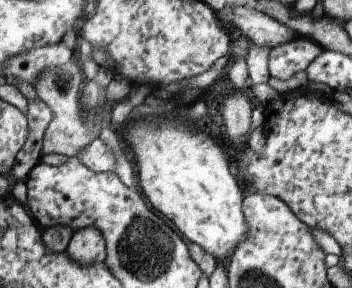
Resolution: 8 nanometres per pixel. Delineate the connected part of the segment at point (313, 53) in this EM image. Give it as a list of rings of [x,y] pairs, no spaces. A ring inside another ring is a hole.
[[[296,36],[294,40],[270,50],[268,72],[272,78],[280,81],[288,80],[296,73],[306,70],[322,50],[316,42]]]

